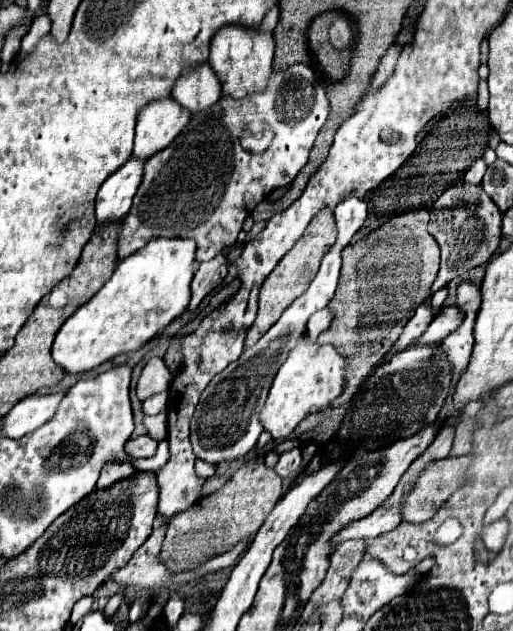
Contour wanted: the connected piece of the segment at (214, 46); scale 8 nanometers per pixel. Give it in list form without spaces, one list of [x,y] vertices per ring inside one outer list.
[[[224,26],[214,34],[210,42],[210,58],[208,64],[216,72],[222,84],[222,96],[244,98],[252,92],[262,92],[272,74],[272,56],[274,56],[274,40],[272,34],[264,34],[258,28],[242,28],[242,26]]]

